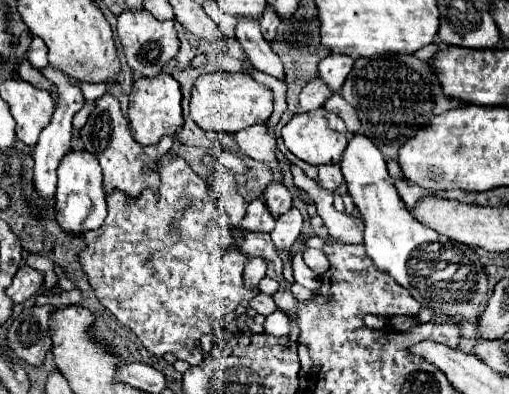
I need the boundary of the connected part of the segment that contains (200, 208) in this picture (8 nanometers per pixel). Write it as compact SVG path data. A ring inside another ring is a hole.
M171 154L159 160L159 170L161 186L157 198L153 198L149 190L141 194L133 206L125 206L125 198L121 198L121 194L107 198L109 214L101 228L83 236L87 248L81 252L79 260L103 308L133 330L151 354L163 356L171 352L193 366L203 360L199 338L203 334L211 334L213 322L225 318L229 312L235 312L235 308L249 302L255 292L245 290L243 286L243 268L247 258L239 250L225 254L229 230L211 230L211 224L219 218L221 208L211 200L209 186L191 174L183 158Z

